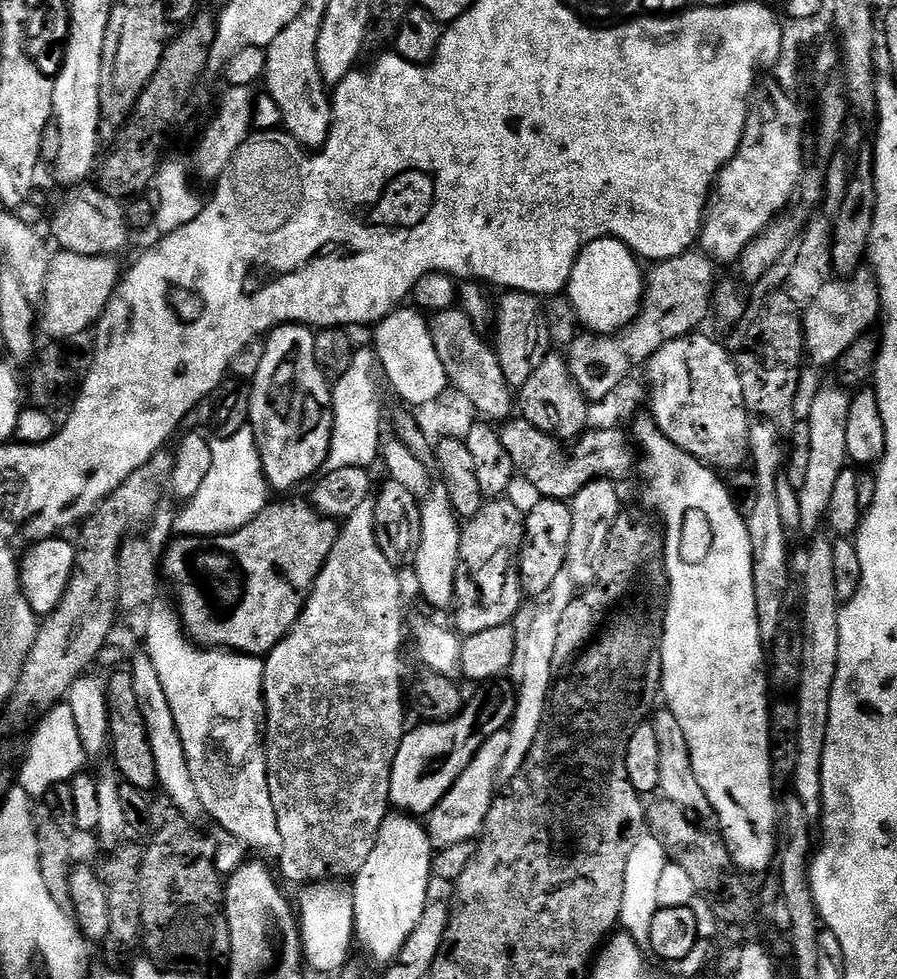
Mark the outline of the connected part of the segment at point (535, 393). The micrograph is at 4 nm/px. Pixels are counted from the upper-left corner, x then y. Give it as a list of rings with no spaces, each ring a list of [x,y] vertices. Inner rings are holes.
[[[549,354],[530,374],[529,380],[518,390],[518,412],[521,417],[538,430],[561,442],[572,442],[583,435],[589,427],[589,401],[584,399],[568,370],[568,361],[563,355]]]

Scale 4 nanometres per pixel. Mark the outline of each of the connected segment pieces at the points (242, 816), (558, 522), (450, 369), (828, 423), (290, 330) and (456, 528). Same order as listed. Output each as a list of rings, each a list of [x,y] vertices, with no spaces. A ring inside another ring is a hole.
[[[157,602],[153,606],[149,625],[142,636],[145,641],[148,640],[147,654],[154,662],[154,670],[158,670],[158,678],[162,682],[162,690],[166,690],[170,710],[174,710],[174,722],[186,750],[190,778],[194,786],[198,786],[205,813],[209,817],[212,815],[218,822],[216,824],[228,831],[245,849],[257,848],[260,852],[267,848],[275,849],[279,845],[280,835],[268,781],[263,659],[197,646],[186,635],[179,615],[168,616],[168,607],[164,602]]]
[[[542,498],[536,501],[530,510],[527,509],[524,520],[524,536],[517,553],[516,573],[520,578],[521,591],[528,597],[542,596],[552,584],[563,575],[567,560],[568,543],[572,529],[572,514],[569,505],[565,501]]]
[[[452,308],[435,313],[428,320],[428,329],[434,338],[434,350],[438,350],[438,359],[446,370],[451,389],[465,395],[477,413],[489,421],[502,422],[509,419],[514,410],[513,391],[502,374],[495,349],[480,338],[481,333],[463,309]]]
[[[836,384],[820,389],[813,398],[808,410],[806,423],[810,430],[809,466],[806,470],[805,485],[798,489],[798,516],[800,528],[809,536],[822,524],[825,510],[830,504],[830,497],[838,476],[847,467],[846,425],[849,418],[849,393]]]
[[[281,324],[272,329],[263,341],[264,353],[262,362],[258,362],[258,374],[250,381],[248,423],[256,435],[256,449],[268,487],[275,491],[277,488],[280,494],[288,494],[303,480],[311,481],[324,468],[332,445],[332,389],[315,361],[316,335],[313,329],[302,324]]]
[[[441,484],[431,487],[421,503],[419,548],[413,557],[412,571],[416,576],[418,588],[427,604],[434,608],[449,609],[452,605],[453,590],[456,585],[456,567],[460,561],[461,521],[457,519],[449,502],[447,490]]]

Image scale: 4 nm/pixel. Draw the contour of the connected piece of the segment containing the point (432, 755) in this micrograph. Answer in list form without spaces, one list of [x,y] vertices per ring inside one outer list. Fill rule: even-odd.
[[[492,682],[484,689],[485,692],[477,694],[473,700],[469,699],[463,706],[463,711],[457,713],[452,720],[444,720],[440,724],[431,722],[421,723],[421,728],[405,731],[404,741],[398,746],[398,754],[394,758],[392,767],[392,777],[390,778],[390,804],[393,809],[399,810],[404,814],[411,814],[416,818],[427,817],[433,808],[446,798],[446,794],[458,782],[462,770],[470,766],[474,754],[494,734],[505,731],[512,723],[512,715],[516,709],[516,688],[511,683]]]

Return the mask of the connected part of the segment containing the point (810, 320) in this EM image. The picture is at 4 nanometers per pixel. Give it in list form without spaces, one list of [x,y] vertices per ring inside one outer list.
[[[861,270],[847,278],[832,278],[819,291],[818,296],[803,309],[804,347],[809,361],[816,364],[835,365],[837,360],[850,346],[868,332],[867,328],[880,319],[880,287],[876,285],[875,275],[871,271]]]

